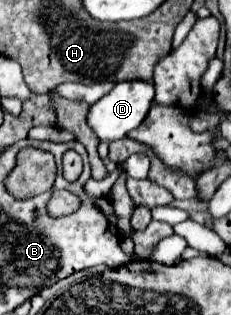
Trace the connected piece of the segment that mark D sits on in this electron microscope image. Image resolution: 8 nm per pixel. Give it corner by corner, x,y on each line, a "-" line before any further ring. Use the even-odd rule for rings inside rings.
123,81
117,83
105,97
101,97
97,103
91,105
89,115
87,115
87,123
93,129
93,133
99,137
99,141
119,141
123,137
127,137
129,131
133,131
135,127
141,125
141,121
145,119
151,101
155,95
155,87
153,83
147,81

